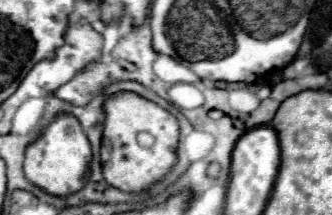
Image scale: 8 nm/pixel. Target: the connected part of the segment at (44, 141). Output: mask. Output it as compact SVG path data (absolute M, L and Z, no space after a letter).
M59 116L53 120L45 134L33 142L25 152L25 178L37 188L45 190L51 196L71 196L85 188L87 170L91 164L91 146L83 134L81 124L73 116Z

